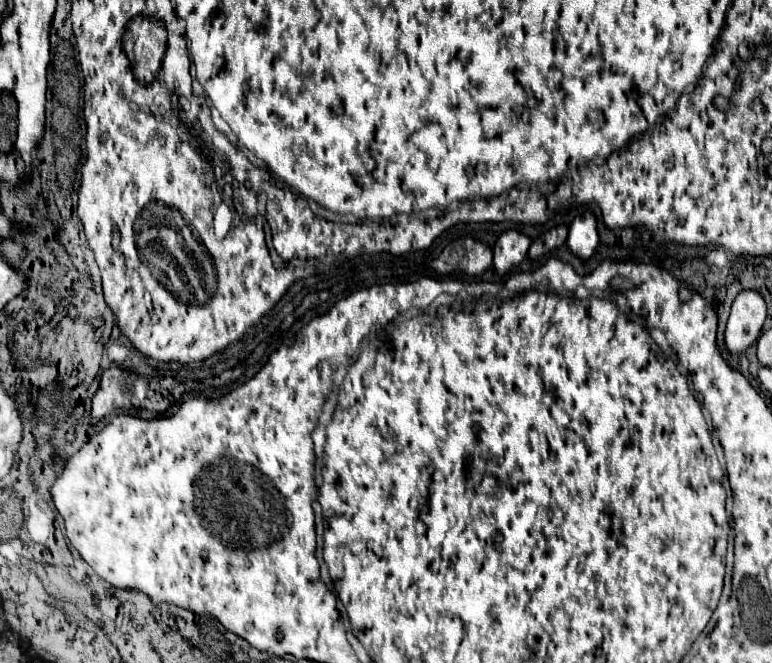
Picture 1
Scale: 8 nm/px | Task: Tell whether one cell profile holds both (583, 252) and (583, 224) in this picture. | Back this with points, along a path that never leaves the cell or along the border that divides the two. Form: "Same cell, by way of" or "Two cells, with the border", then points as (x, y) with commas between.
Same cell, by way of (581, 238)

